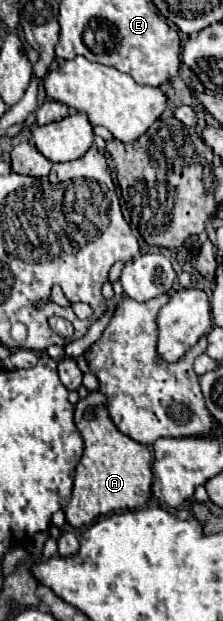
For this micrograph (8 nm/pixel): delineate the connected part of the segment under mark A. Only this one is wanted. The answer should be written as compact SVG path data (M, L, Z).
M89 392L75 406L75 426L79 428L85 450L75 470L75 486L65 506L67 522L73 528L85 528L101 516L139 508L151 498L151 452L147 446L121 434L107 414L107 400L99 392Z

